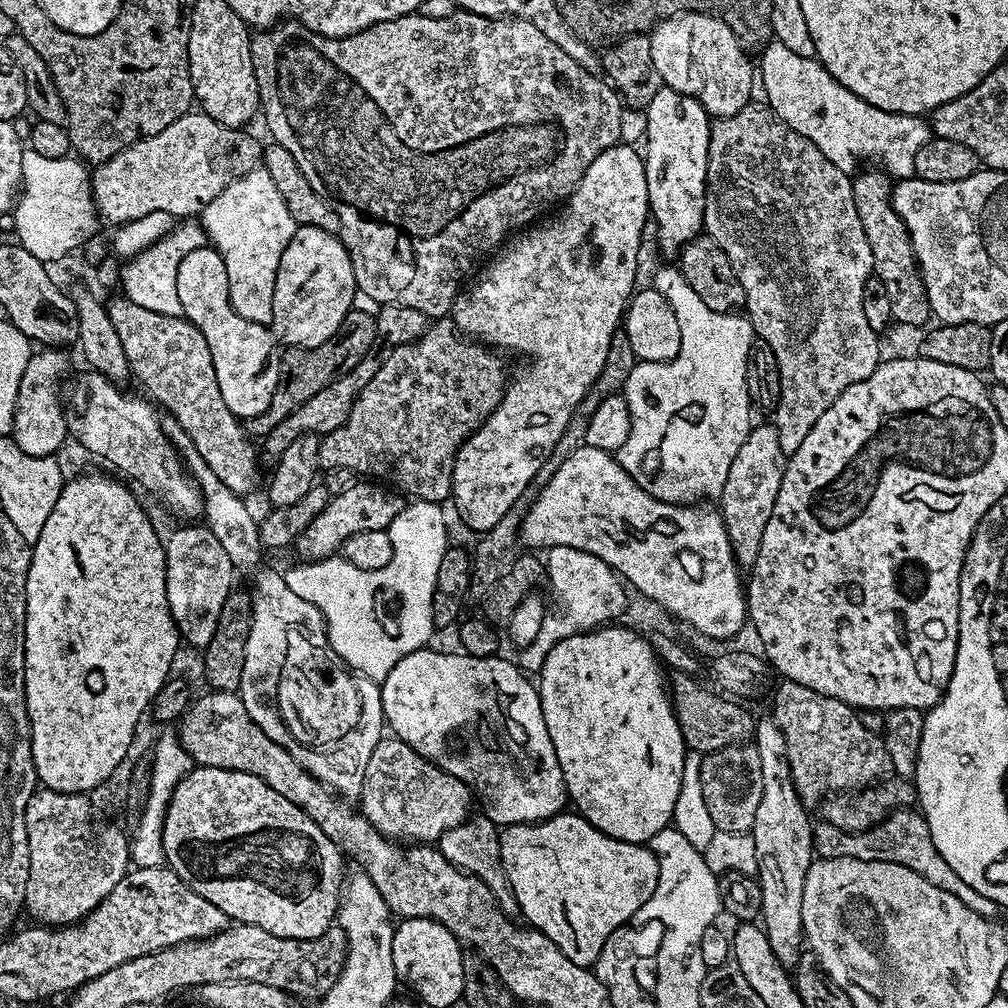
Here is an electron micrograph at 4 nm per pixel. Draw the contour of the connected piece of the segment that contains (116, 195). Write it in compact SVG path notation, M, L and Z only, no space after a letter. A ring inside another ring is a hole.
M189 110L185 116L178 118L178 122L170 122L166 130L135 140L126 150L114 154L114 158L110 158L107 164L99 165L91 173L92 198L96 201L97 213L107 223L109 220L112 226L129 223L155 211L166 211L175 218L199 217L204 207L214 202L214 198L226 190L231 180L244 176L261 163L262 144L246 133L239 128L227 128L225 124L214 122L214 118L205 112Z

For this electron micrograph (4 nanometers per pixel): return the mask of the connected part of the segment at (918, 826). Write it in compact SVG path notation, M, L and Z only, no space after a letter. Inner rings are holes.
M911 807L901 808L900 811L892 813L884 821L882 831L884 831L884 836L880 830L843 832L838 830L838 826L830 826L830 822L821 819L819 822L813 823L812 826L812 850L822 860L858 858L859 860L901 864L914 870L920 876L924 876L926 882L938 886L938 890L946 890L946 894L954 894L954 898L966 902L966 906L970 906L970 910L989 918L997 915L995 913L998 912L997 901L982 898L982 894L978 894L978 890L974 890L974 886L966 886L966 882L962 882L962 878L958 878L958 874L954 874L950 862L946 862L946 858L942 858L942 854L938 854L938 846L934 846L934 842L930 838L928 823L924 821L924 817L919 811L913 810Z

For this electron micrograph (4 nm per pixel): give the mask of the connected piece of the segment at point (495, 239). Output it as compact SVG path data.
M457 10L452 15L443 16L442 18L430 18L429 16L413 14L411 16L399 16L381 24L372 24L368 28L363 28L360 32L353 33L352 36L337 38L335 36L324 36L321 32L314 32L308 25L301 24L299 20L289 18L279 24L272 25L271 28L257 31L252 36L252 61L254 62L254 78L258 78L262 117L264 116L269 130L272 131L271 139L277 144L286 146L286 150L290 150L294 162L298 162L298 170L302 170L302 174L306 174L306 182L310 182L310 186L314 186L314 190L318 190L321 198L326 200L329 206L338 214L338 222L340 223L338 235L344 244L344 248L350 254L350 262L354 266L354 278L356 279L357 289L370 294L370 298L377 300L381 306L385 304L414 306L414 310L422 310L425 318L447 317L451 313L453 300L456 299L462 285L465 283L464 272L471 270L472 263L479 256L485 255L484 257L487 257L493 250L499 249L509 239L510 234L531 225L537 218L543 217L545 215L543 212L551 204L557 203L556 205L559 205L561 202L567 201L568 197L575 192L576 187L582 182L582 174L586 174L590 162L594 162L594 158L598 158L598 154L602 154L602 150L619 144L622 140L620 127L624 124L625 109L622 107L620 93L616 91L615 87L607 79L601 78L599 80L595 76L597 73L593 69L584 68L574 58L570 58L570 54L566 54L566 50L562 50L562 46L555 44L542 30L538 30L538 26L534 26L534 22L529 20L479 16L473 12L465 12L463 10Z

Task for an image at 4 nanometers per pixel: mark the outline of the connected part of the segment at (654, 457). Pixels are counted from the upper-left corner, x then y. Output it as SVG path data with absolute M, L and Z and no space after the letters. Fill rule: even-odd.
M714 312L711 315L704 314L700 324L701 328L697 332L684 331L680 353L672 360L666 362L646 362L644 360L637 362L633 368L633 373L626 379L622 391L624 401L628 403L628 409L630 410L630 438L626 438L626 442L622 442L620 447L618 453L620 465L624 467L626 474L630 474L630 478L634 478L634 482L638 482L638 486L642 486L642 490L646 490L646 494L650 494L667 504L692 504L693 502L703 501L700 500L703 496L719 497L722 486L726 486L726 474L730 474L730 462L734 462L738 449L742 447L742 442L746 442L746 434L754 426L754 419L752 420L754 405L748 398L748 383L746 382L748 355L754 339L752 323L740 314Z

